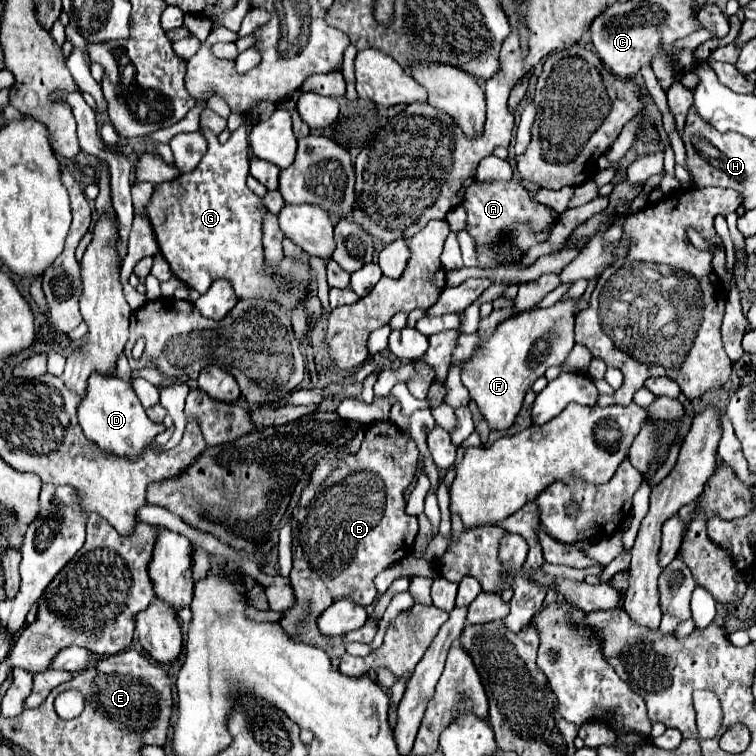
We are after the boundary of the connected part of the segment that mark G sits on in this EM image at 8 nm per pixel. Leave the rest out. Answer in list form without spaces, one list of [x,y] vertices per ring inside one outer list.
[[[246,124],[240,126],[238,130],[234,130],[226,144],[220,144],[220,142],[218,142],[218,136],[216,136],[212,130],[202,130],[202,126],[200,126],[200,132],[202,132],[202,136],[204,136],[206,142],[208,142],[208,152],[206,152],[206,156],[200,160],[200,164],[198,164],[192,172],[180,174],[178,178],[170,180],[170,182],[158,184],[158,186],[154,188],[154,194],[152,194],[150,202],[146,204],[146,216],[148,216],[148,220],[150,220],[152,228],[154,228],[154,234],[156,234],[158,246],[160,246],[160,254],[162,254],[162,256],[166,258],[166,262],[170,264],[172,274],[174,274],[178,280],[182,280],[188,288],[198,290],[200,294],[204,294],[204,292],[210,288],[210,284],[212,284],[214,280],[226,278],[226,280],[232,282],[234,292],[236,292],[238,298],[276,298],[276,294],[280,292],[280,288],[274,288],[272,278],[266,278],[266,276],[262,274],[262,262],[264,262],[264,254],[262,254],[262,214],[266,214],[266,208],[264,208],[262,198],[258,198],[258,196],[256,196],[254,192],[250,192],[248,186],[246,186],[248,166],[250,166],[250,164],[248,164],[248,162],[250,162],[250,156],[248,156],[248,132],[246,132]]]

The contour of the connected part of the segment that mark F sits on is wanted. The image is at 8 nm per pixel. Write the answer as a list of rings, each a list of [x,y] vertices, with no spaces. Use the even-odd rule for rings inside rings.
[[[558,300],[550,308],[536,306],[508,318],[496,328],[482,352],[468,362],[462,372],[462,384],[470,390],[470,396],[476,400],[492,430],[512,426],[522,408],[524,394],[530,390],[534,380],[544,376],[546,368],[564,362],[574,346],[576,308],[578,300]],[[540,340],[546,340],[548,346],[538,346]]]

